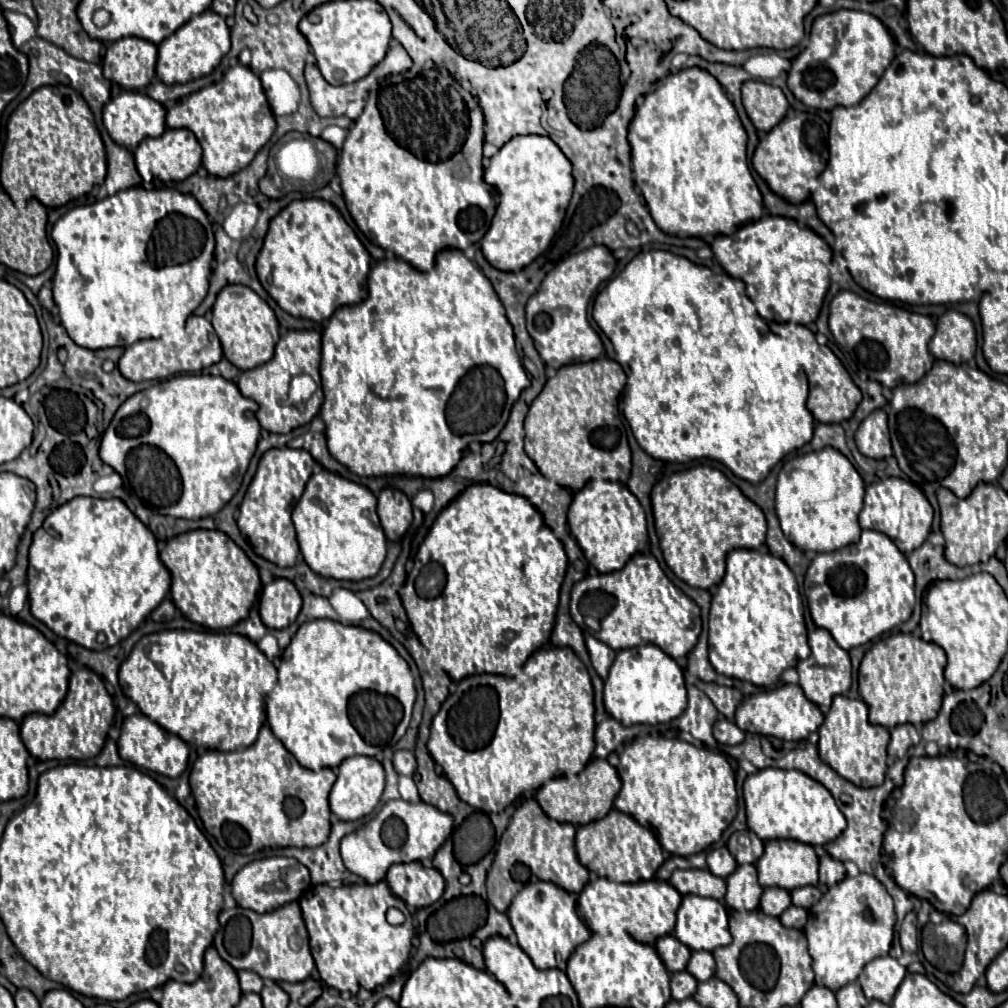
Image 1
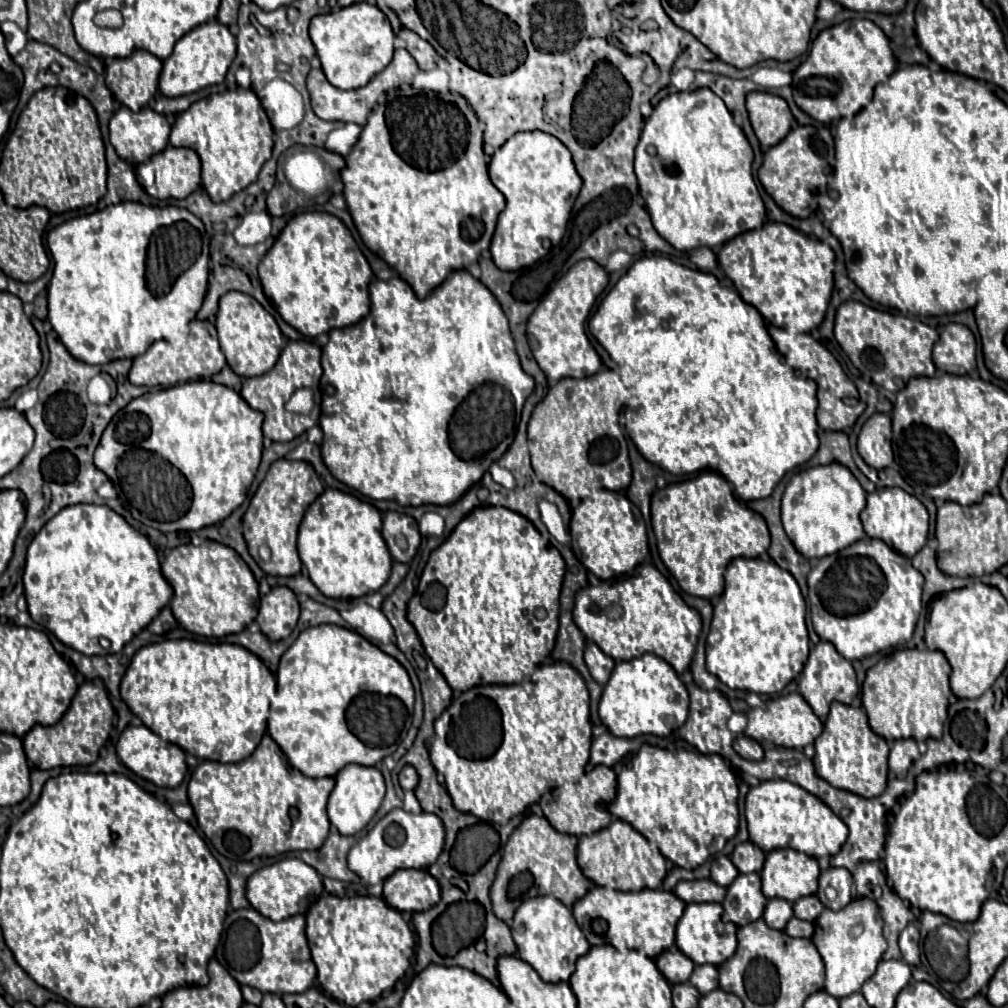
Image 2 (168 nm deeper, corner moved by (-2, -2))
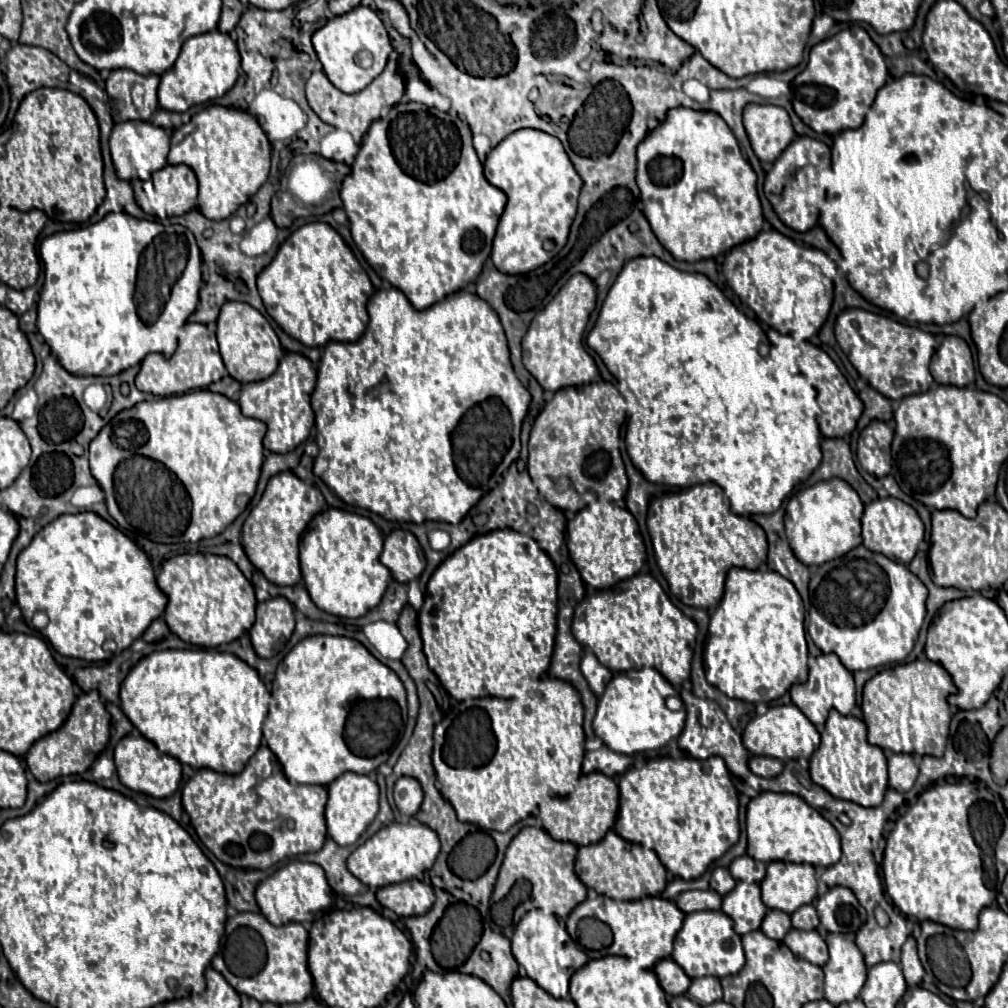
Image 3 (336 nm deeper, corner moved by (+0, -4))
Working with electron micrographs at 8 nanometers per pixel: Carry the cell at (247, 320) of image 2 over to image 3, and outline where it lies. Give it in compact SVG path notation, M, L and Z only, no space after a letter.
M226 302L222 306L220 316L218 316L216 336L218 336L220 354L222 354L228 374L242 384L258 382L272 376L272 372L276 372L278 362L284 354L270 322L256 308L244 302Z

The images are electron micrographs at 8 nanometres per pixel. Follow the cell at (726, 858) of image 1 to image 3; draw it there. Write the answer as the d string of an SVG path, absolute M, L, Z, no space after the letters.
M716 868L716 870L712 872L710 888L716 890L720 896L726 896L734 886L736 886L736 880L730 876L730 872L728 872L726 868Z

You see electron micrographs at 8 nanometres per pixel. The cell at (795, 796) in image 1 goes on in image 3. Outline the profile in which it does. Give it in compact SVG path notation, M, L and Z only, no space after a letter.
M762 792L748 804L746 812L748 856L760 862L796 862L812 866L832 866L840 860L840 836L836 828L808 806L800 796Z

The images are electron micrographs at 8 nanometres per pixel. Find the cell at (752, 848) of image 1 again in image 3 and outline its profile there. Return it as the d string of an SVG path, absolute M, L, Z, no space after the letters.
M740 856L730 864L730 874L740 882L760 882L766 876L766 864L756 862L750 856Z

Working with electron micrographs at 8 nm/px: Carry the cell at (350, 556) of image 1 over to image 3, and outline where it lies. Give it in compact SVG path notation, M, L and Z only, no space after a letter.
M328 508L320 512L318 516L314 516L300 544L302 578L304 578L304 584L306 584L306 590L312 602L320 610L334 614L334 616L342 616L342 618L360 618L370 608L376 608L376 604L380 604L388 588L388 582L390 582L390 572L380 562L382 542L384 542L384 536L380 534L380 530L374 526L370 518L344 512L344 510L336 510L336 508Z

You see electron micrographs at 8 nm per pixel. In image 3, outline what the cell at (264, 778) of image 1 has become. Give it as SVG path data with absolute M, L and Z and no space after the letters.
M264 744L240 774L228 776L204 768L182 788L182 806L200 842L220 862L244 870L266 870L284 858L318 852L326 840L326 800L324 786L290 784L278 758Z

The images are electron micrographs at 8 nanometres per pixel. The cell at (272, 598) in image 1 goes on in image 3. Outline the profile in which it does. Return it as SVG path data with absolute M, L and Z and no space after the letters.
M282 596L256 606L256 622L250 630L254 652L260 658L272 658L290 640L294 632L294 608Z

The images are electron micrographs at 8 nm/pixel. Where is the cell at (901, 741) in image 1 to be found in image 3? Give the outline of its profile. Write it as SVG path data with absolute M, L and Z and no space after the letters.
M888 754L888 786L896 792L908 792L918 776L910 754Z

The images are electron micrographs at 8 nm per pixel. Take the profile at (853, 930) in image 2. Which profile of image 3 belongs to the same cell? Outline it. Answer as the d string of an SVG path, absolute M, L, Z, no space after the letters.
M826 934L826 944L830 950L830 958L824 964L824 998L838 1006L848 1000L856 1000L866 982L866 964L856 948L854 940L848 936Z

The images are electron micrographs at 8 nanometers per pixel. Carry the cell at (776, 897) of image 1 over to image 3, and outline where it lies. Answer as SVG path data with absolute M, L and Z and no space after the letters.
M768 910L760 930L772 938L772 940L778 940L782 942L784 936L792 930L792 924L790 924L790 916L786 912L780 912L780 910Z

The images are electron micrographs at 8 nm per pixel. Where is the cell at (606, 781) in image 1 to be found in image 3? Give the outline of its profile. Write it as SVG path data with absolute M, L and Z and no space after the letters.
M592 772L580 778L576 790L566 798L546 798L540 802L540 820L544 830L558 842L588 846L600 842L614 828L618 814L618 786L612 778Z

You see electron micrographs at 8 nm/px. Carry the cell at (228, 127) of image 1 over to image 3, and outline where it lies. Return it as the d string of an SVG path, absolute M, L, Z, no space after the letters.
M208 106L176 132L172 132L172 146L168 164L186 164L194 170L200 192L198 210L210 220L230 218L238 206L246 204L270 174L270 142L264 130L248 112L224 106Z

